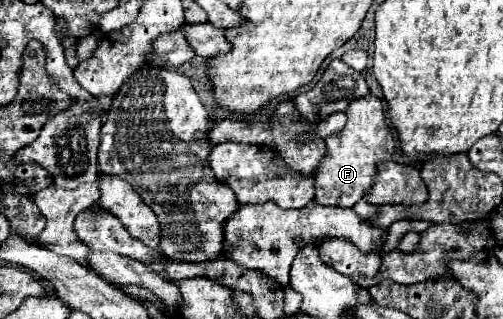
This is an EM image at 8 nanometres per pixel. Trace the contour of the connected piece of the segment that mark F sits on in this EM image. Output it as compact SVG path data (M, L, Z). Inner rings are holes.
M373 95L359 97L349 103L347 125L325 139L325 155L315 167L315 201L321 205L339 205L353 207L359 199L365 197L365 191L371 187L373 177L377 175L379 161L387 161L393 155L395 141L391 129L385 121L383 103Z

